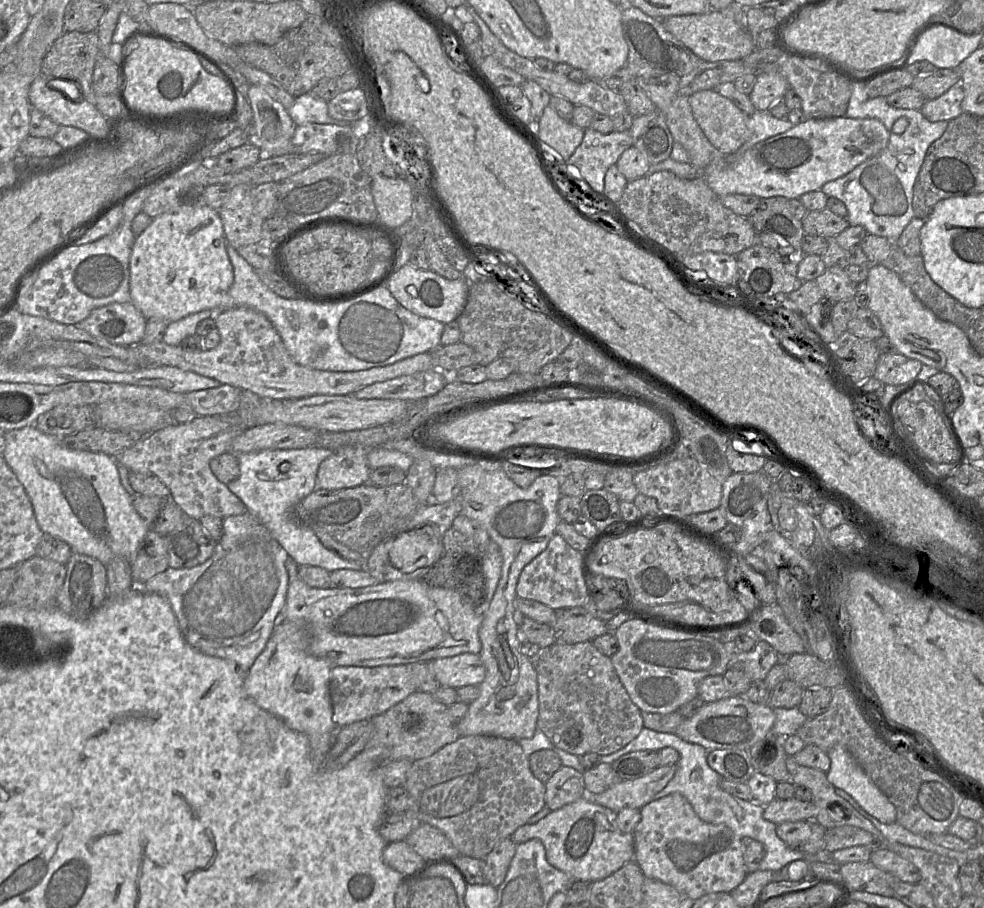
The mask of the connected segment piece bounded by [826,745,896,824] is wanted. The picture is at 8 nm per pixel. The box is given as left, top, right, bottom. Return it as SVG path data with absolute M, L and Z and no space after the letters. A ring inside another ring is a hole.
M841 745L827 751L830 768L826 773L828 781L836 788L846 791L864 810L882 823L896 822L896 809L888 797L871 781L851 753Z

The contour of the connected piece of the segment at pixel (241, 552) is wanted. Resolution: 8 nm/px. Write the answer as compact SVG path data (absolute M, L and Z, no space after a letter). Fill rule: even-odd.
M314 445L302 449L261 450L236 455L239 476L227 487L244 503L247 511L222 519L222 536L216 542L212 556L198 566L179 569L169 567L143 583L136 583L137 590L156 593L168 600L184 639L194 649L235 663L246 676L264 650L276 619L286 606L289 586L287 557L298 566L321 567L330 573L339 569L366 569L364 560L341 558L327 549L310 528L292 519L294 506L315 490L319 465L330 454L329 450Z

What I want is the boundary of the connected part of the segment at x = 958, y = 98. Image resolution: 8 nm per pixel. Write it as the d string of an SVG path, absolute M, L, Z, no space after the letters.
M955 84L941 96L926 100L920 112L931 122L949 121L962 113L963 98L961 84Z

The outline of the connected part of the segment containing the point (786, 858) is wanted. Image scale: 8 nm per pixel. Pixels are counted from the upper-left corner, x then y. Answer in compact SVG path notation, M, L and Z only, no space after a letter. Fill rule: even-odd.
M643 728L640 734L620 750L601 755L601 762L612 764L624 754L663 748L674 748L680 755L677 763L677 770L667 786L660 791L656 798L666 796L673 792L682 794L693 807L699 818L710 824L723 824L729 827L741 839L744 837L753 838L761 842L765 848L765 855L760 863L759 870L780 871L783 867L796 860L832 862L832 852L824 850L809 856L801 851L788 847L777 835L776 825L763 817L764 806L755 801L746 801L737 798L720 787L723 777L715 772L707 763L707 750L699 745L687 742L676 733L660 733L648 728Z

